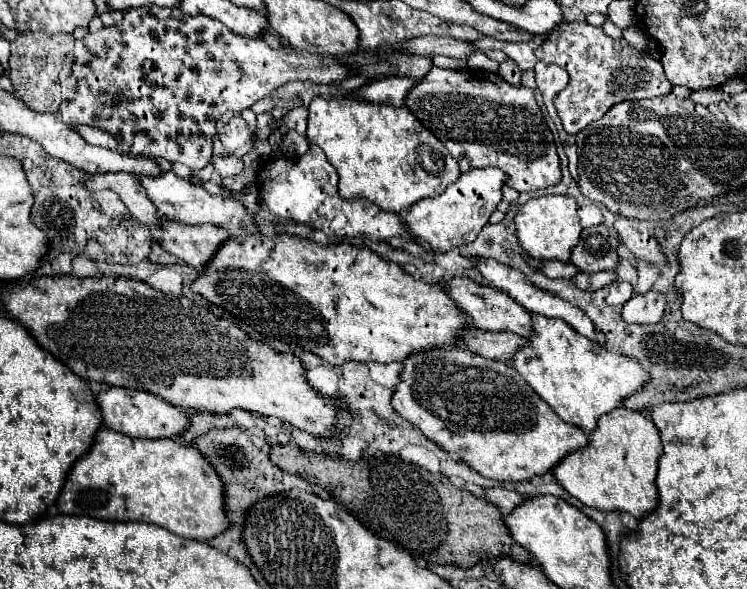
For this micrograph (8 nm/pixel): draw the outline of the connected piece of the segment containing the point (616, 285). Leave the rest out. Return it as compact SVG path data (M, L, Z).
M614 281L614 283L608 287L606 303L612 305L612 307L624 305L632 295L634 295L634 291L632 291L632 285L630 285L630 283L626 283L626 281Z

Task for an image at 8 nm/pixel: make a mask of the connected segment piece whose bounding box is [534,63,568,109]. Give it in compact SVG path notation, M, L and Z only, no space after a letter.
M536 63L534 67L536 71L536 83L538 83L538 89L544 97L544 105L548 109L548 105L552 105L552 97L566 87L568 83L568 73L558 67L558 65L548 65L548 63Z

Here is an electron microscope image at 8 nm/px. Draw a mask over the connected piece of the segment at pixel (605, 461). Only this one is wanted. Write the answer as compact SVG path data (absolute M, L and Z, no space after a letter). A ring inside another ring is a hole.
M616 407L600 417L600 423L588 437L588 445L568 453L552 471L556 481L584 505L600 511L628 511L636 519L652 511L658 501L656 471L662 455L660 433L656 425L640 411Z

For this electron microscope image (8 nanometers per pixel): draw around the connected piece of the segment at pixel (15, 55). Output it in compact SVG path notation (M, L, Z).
M20 33L18 39L12 43L10 55L10 79L18 93L18 97L30 105L34 111L56 113L62 101L58 73L64 65L64 57L68 51L74 49L72 35L46 35L46 33Z

